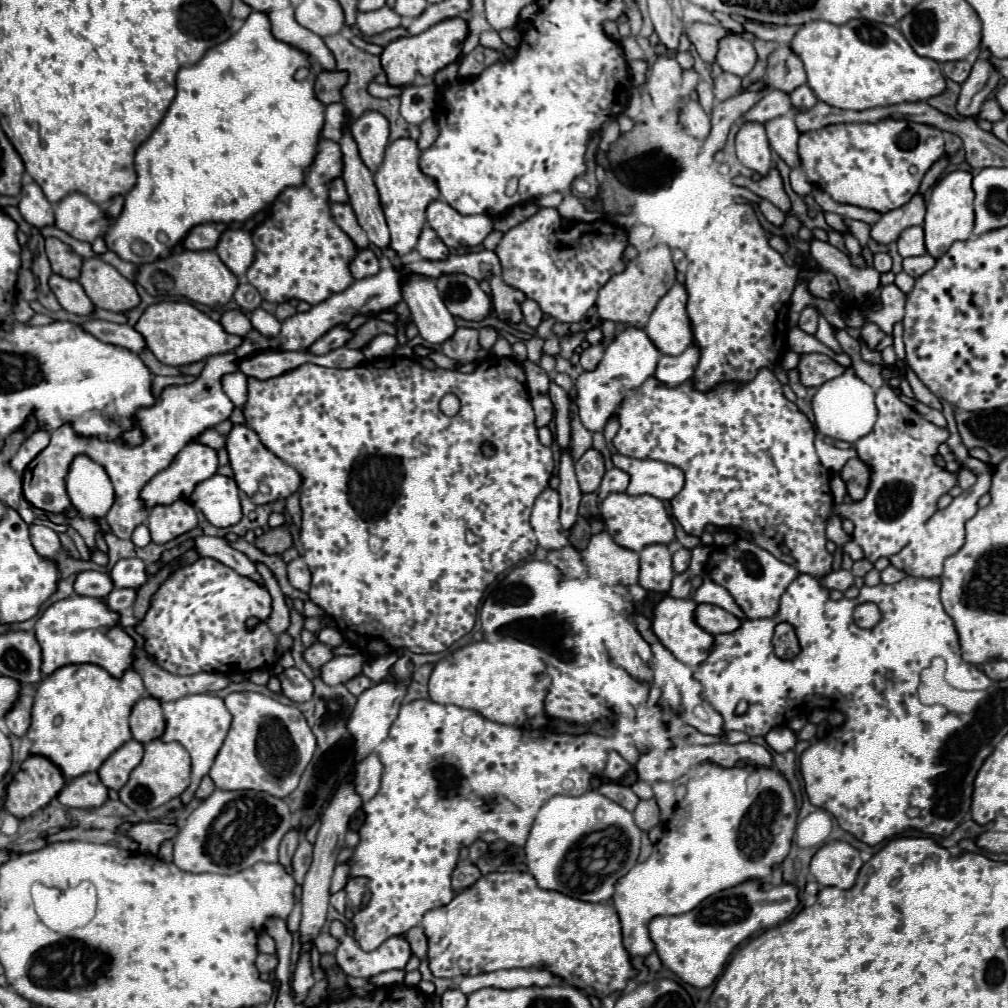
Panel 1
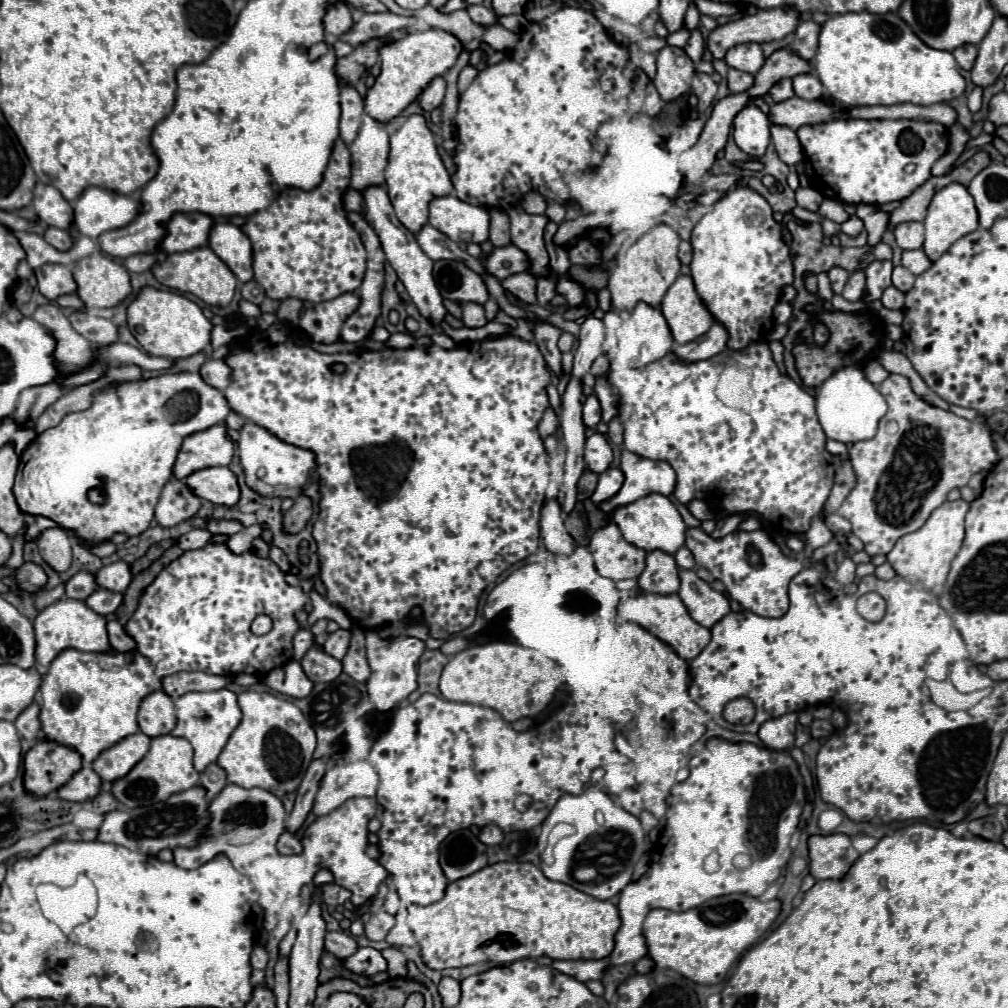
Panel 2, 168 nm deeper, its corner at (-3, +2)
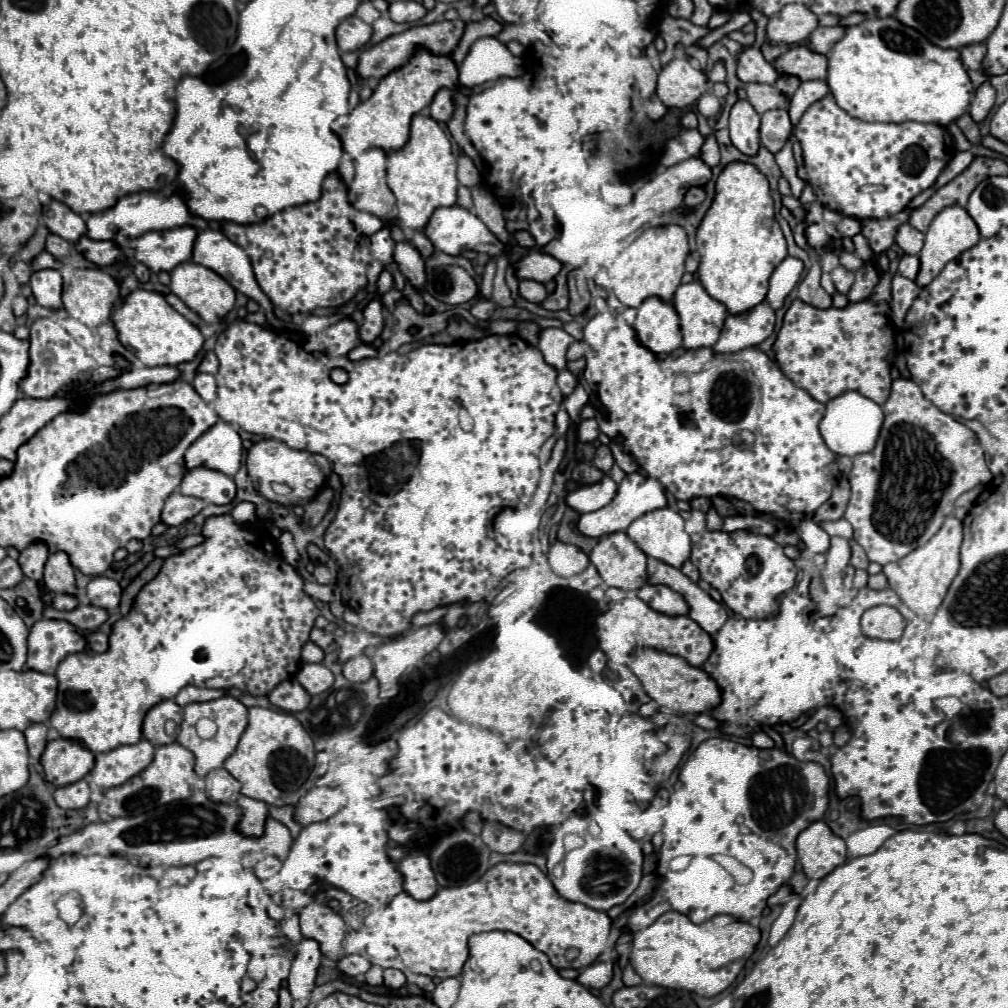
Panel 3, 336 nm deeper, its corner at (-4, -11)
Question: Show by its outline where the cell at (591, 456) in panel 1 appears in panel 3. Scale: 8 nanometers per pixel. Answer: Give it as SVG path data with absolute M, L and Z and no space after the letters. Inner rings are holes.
M607 445L597 447L597 453L595 453L595 459L593 459L593 465L595 465L599 471L607 473L607 471L613 467L613 463L615 463L615 459L613 459L613 455L611 455L611 449L609 449Z

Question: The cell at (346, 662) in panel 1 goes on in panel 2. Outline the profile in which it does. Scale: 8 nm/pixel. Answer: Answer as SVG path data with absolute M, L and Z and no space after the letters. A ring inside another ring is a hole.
M316 646L304 654L302 668L312 682L332 682L342 672L342 664Z

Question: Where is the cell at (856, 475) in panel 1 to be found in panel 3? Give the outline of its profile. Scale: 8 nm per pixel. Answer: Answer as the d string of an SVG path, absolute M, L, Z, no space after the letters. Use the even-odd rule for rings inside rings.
M841 481L841 483L833 489L831 499L829 499L827 503L823 503L823 507L817 509L817 513L813 515L813 521L815 521L815 523L823 523L823 521L837 521L837 519L841 519L843 513L845 513L849 495L851 495L849 483L847 483L847 481Z

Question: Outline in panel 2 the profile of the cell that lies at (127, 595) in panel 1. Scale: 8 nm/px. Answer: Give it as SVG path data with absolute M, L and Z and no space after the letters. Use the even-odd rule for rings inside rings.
M96 588L86 600L84 604L88 608L92 608L94 612L106 616L106 614L112 614L118 610L118 606L122 604L122 594L110 594L110 590L102 590L102 588Z

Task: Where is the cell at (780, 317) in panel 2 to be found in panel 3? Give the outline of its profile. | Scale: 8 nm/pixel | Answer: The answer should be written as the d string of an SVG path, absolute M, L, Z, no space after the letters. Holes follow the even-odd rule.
M767 301L745 315L729 315L719 341L711 347L715 353L737 353L763 343L775 329L775 311Z

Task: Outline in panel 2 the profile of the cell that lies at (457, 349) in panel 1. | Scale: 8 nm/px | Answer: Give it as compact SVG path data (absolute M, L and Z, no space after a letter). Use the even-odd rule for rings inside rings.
M476 302L462 304L462 322L464 322L464 326L470 326L470 328L484 326L488 322L486 314L484 314L484 306L476 304Z

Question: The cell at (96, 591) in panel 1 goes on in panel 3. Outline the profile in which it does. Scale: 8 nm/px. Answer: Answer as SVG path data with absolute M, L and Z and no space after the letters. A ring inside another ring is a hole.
M67 593L53 595L53 607L59 611L73 611L77 605L79 605L79 601L75 595L67 595Z

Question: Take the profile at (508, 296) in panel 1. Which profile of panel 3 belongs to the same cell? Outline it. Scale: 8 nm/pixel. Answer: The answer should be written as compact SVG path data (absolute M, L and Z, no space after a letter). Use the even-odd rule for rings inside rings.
M523 279L523 281L519 281L519 295L523 299L527 299L529 303L543 303L547 297L547 291L541 283L531 281L531 279Z

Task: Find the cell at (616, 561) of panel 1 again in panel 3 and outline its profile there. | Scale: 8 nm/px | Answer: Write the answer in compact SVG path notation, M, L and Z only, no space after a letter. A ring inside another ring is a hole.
M623 531L603 537L589 553L589 561L597 567L607 587L617 587L623 591L637 591L647 583L647 555Z

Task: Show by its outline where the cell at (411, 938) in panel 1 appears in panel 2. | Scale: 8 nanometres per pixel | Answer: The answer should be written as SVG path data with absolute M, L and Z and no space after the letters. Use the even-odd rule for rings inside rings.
M398 922L386 936L386 946L396 946L396 948L402 948L402 946L414 946L418 944L418 940L414 938L412 930L408 926L404 926L402 922Z

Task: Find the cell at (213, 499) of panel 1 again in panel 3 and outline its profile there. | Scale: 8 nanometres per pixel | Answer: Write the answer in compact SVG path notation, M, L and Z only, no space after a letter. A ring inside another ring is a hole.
M197 467L187 471L187 475L183 477L181 493L205 499L213 505L229 505L233 503L237 489L233 479L225 473Z

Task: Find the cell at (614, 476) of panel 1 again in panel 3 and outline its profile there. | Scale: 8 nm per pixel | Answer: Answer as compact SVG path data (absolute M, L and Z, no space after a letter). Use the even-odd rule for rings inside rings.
M607 475L595 485L577 487L575 483L567 483L567 487L569 487L567 505L579 513L591 513L605 507L607 503L613 501L617 493L617 483Z

